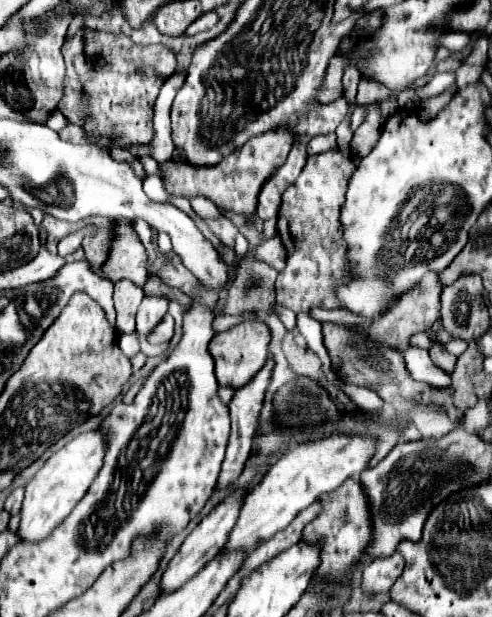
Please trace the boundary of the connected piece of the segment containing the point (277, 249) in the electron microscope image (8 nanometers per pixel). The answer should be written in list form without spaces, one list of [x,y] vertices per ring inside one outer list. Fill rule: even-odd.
[[[274,235],[272,239],[268,239],[268,241],[264,241],[262,245],[258,245],[252,255],[254,255],[258,261],[266,261],[266,263],[272,265],[276,271],[282,271],[282,269],[286,267],[286,253],[284,253],[284,251],[286,251],[286,249],[284,249],[280,237]]]

